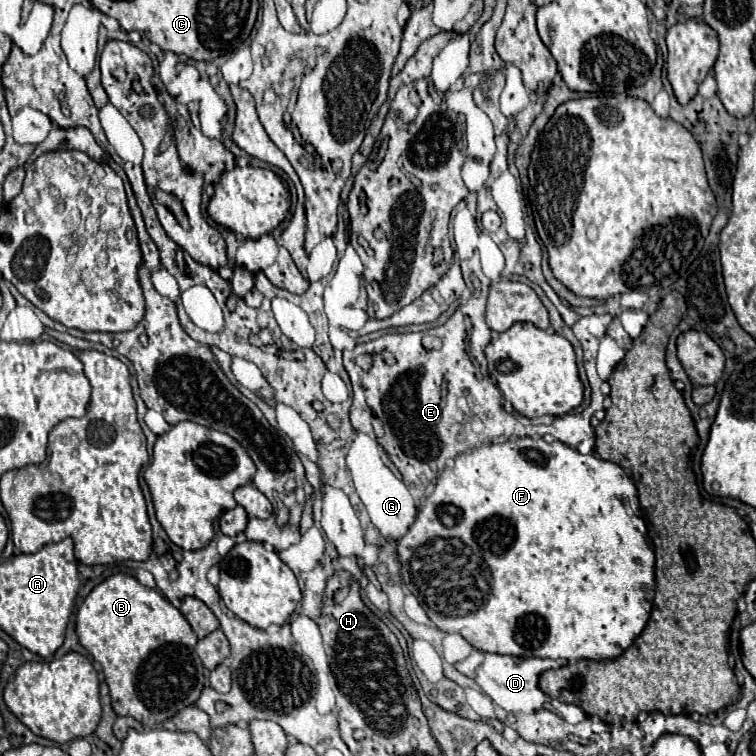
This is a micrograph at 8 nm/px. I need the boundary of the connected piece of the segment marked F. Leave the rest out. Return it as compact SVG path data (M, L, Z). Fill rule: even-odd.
M522 437L504 443L490 443L472 453L458 455L436 481L434 491L424 499L414 525L398 541L400 573L412 595L426 609L430 621L444 633L462 635L474 649L484 653L504 653L518 657L550 659L616 659L644 629L654 605L654 549L648 543L644 513L638 503L638 491L624 469L612 461L594 455L582 455L566 443L546 443L542 437Z

